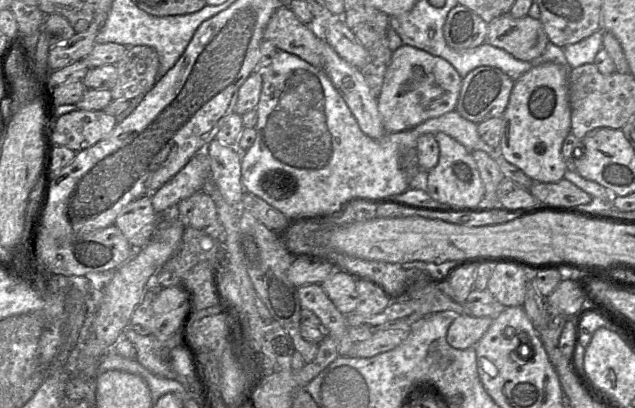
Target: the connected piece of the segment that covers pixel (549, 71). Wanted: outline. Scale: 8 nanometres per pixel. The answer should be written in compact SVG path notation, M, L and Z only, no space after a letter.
M545 63L523 74L513 86L503 114L499 151L507 162L535 182L556 183L567 171L561 149L571 131L568 66Z

